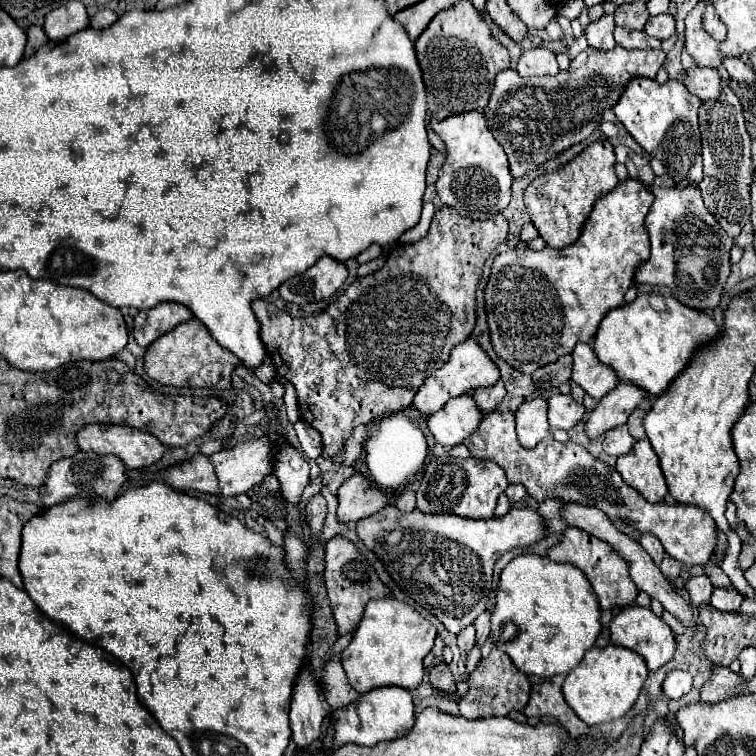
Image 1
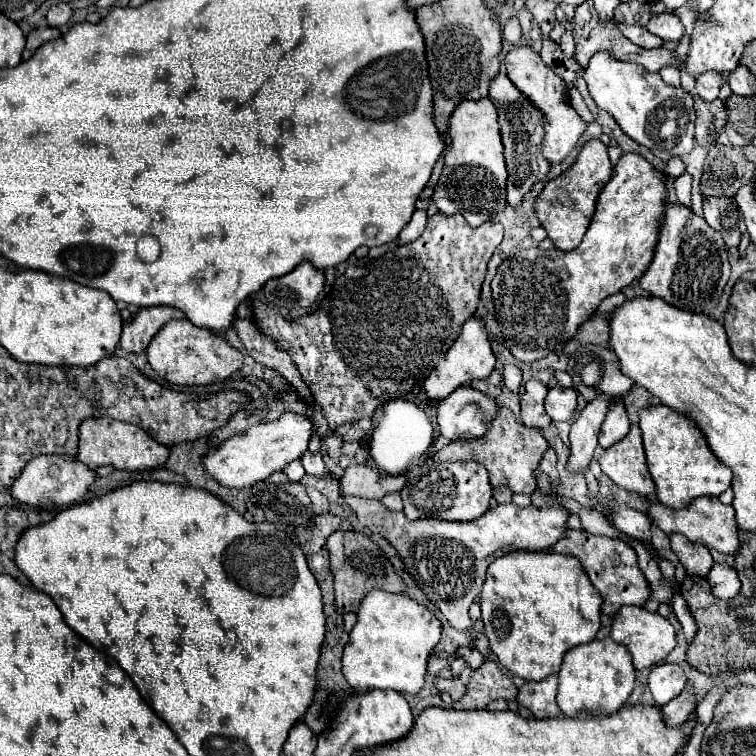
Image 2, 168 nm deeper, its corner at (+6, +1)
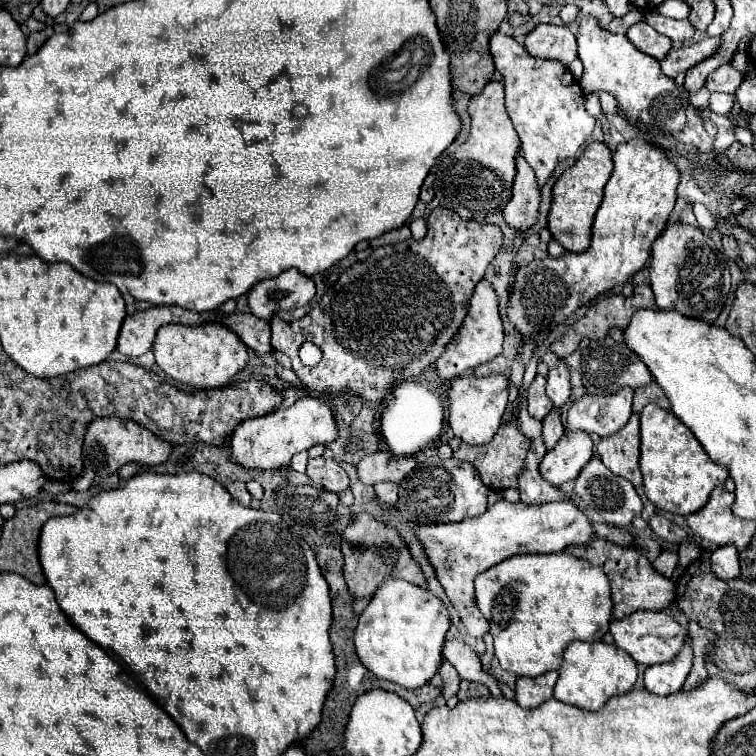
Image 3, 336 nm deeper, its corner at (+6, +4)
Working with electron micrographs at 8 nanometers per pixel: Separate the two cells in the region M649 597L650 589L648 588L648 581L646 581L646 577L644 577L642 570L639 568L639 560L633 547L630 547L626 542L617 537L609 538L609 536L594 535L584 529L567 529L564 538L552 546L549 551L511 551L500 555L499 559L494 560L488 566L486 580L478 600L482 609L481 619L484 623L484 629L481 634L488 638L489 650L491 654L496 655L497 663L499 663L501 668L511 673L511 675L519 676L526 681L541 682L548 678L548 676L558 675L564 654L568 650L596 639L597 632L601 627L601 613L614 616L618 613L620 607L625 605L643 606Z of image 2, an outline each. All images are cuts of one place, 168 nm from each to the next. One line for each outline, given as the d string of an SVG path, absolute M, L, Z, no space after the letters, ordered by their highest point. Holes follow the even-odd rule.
M567 529L562 540L551 548L552 552L576 557L590 579L590 583L602 597L601 613L614 616L625 605L643 606L650 597L648 581L639 568L639 560L633 547L623 540L594 535L581 529Z
M551 550L511 551L500 555L499 559L494 560L494 562L492 562L487 568L486 580L483 584L482 593L479 595L478 601L482 609L481 619L484 623L484 629L481 634L488 638L487 640L489 642L489 650L491 654L496 655L498 659L497 663L499 663L501 668L508 671L508 673L511 673L511 675L515 677L519 676L526 681L541 682L542 680L545 680L545 678L548 678L548 676L558 675L558 671L562 666L564 654L566 654L568 650L571 650L571 648L595 640L597 632L601 627L602 597L596 588L590 583L588 575L586 575L586 571L584 570L584 567L582 567L582 563L580 563L576 557L555 553Z

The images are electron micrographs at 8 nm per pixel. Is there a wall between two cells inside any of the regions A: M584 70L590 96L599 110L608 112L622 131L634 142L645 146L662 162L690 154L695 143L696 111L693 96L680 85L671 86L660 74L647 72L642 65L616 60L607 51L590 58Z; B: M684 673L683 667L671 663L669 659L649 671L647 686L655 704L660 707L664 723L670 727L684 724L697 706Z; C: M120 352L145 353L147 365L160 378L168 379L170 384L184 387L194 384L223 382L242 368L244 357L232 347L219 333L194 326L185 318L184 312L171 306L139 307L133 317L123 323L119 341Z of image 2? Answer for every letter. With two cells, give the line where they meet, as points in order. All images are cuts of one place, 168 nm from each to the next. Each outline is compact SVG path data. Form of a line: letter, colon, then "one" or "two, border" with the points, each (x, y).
A: one
B: two, border (687, 686), (673, 698), (660, 707)
C: two, border (184, 318), (168, 321), (151, 338), (145, 348), (145, 352)

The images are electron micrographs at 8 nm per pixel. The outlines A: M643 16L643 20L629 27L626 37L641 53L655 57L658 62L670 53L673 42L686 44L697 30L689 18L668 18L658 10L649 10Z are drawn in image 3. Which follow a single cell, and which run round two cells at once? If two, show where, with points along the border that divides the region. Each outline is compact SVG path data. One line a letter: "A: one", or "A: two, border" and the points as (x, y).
A: two, border (643, 20), (667, 36), (672, 42)

